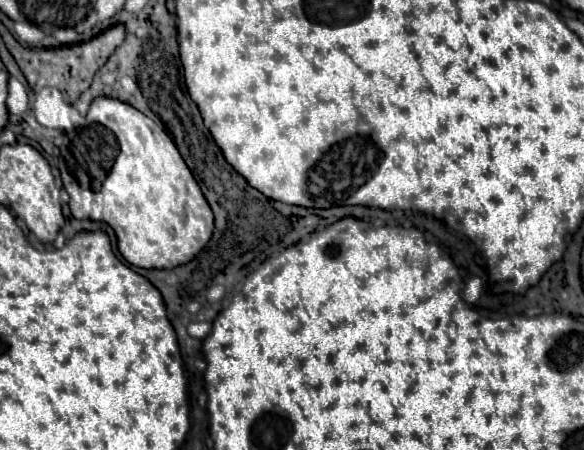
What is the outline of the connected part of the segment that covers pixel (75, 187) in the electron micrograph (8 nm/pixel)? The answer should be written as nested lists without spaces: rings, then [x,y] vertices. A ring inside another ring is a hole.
[[[95,98],[95,100],[91,102],[91,108],[89,108],[87,116],[85,116],[85,128],[81,130],[79,136],[81,136],[83,146],[85,146],[85,162],[87,162],[87,170],[89,170],[91,178],[93,178],[95,182],[101,184],[101,190],[99,190],[99,192],[93,192],[93,186],[87,186],[85,189],[83,189],[83,186],[79,186],[77,180],[71,176],[71,168],[67,166],[65,158],[61,158],[61,160],[59,160],[59,170],[61,170],[63,186],[65,186],[65,190],[67,190],[69,196],[71,196],[71,200],[69,200],[71,214],[73,214],[75,218],[79,218],[79,220],[81,220],[81,218],[87,218],[87,220],[97,220],[97,222],[105,222],[105,224],[109,224],[109,226],[113,228],[115,236],[117,236],[117,248],[119,248],[119,254],[121,254],[129,264],[133,264],[133,266],[137,266],[137,268],[171,270],[171,268],[177,268],[177,266],[181,266],[181,264],[191,262],[191,260],[193,260],[193,258],[195,258],[195,256],[197,256],[197,254],[199,254],[199,252],[209,244],[209,240],[211,240],[211,236],[213,236],[213,230],[215,230],[213,210],[211,210],[209,202],[205,200],[205,196],[203,196],[199,184],[195,182],[191,170],[187,168],[187,164],[185,164],[185,160],[181,158],[181,154],[179,154],[177,146],[173,144],[173,140],[171,140],[171,138],[167,136],[167,132],[165,132],[163,128],[159,128],[151,118],[147,118],[145,114],[137,112],[133,106],[129,106],[129,104],[121,102],[121,100],[115,100],[115,98]],[[105,164],[113,164],[109,172],[105,172]]]

